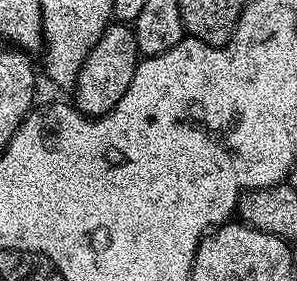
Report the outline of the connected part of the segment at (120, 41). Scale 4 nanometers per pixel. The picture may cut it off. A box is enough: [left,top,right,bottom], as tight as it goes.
[74,23,141,117]

